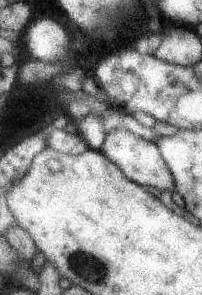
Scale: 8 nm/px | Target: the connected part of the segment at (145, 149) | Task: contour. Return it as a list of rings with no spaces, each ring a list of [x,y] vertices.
[[[113,129],[106,132],[100,151],[123,171],[123,174],[141,186],[153,186],[159,190],[174,191],[174,178],[161,150],[151,141],[133,134],[130,130]]]

